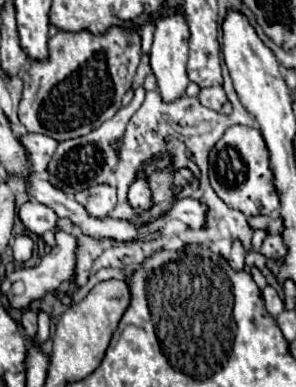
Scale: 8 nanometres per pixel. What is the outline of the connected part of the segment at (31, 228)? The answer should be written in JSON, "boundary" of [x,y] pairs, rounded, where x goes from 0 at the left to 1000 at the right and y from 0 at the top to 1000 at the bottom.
{"boundary":[[[84,522],[64,543],[64,563],[84,579],[91,599],[118,599],[132,610],[145,610],[159,594],[172,599],[199,599],[199,558],[186,553],[186,543],[159,537],[152,527],[132,522]]]}

